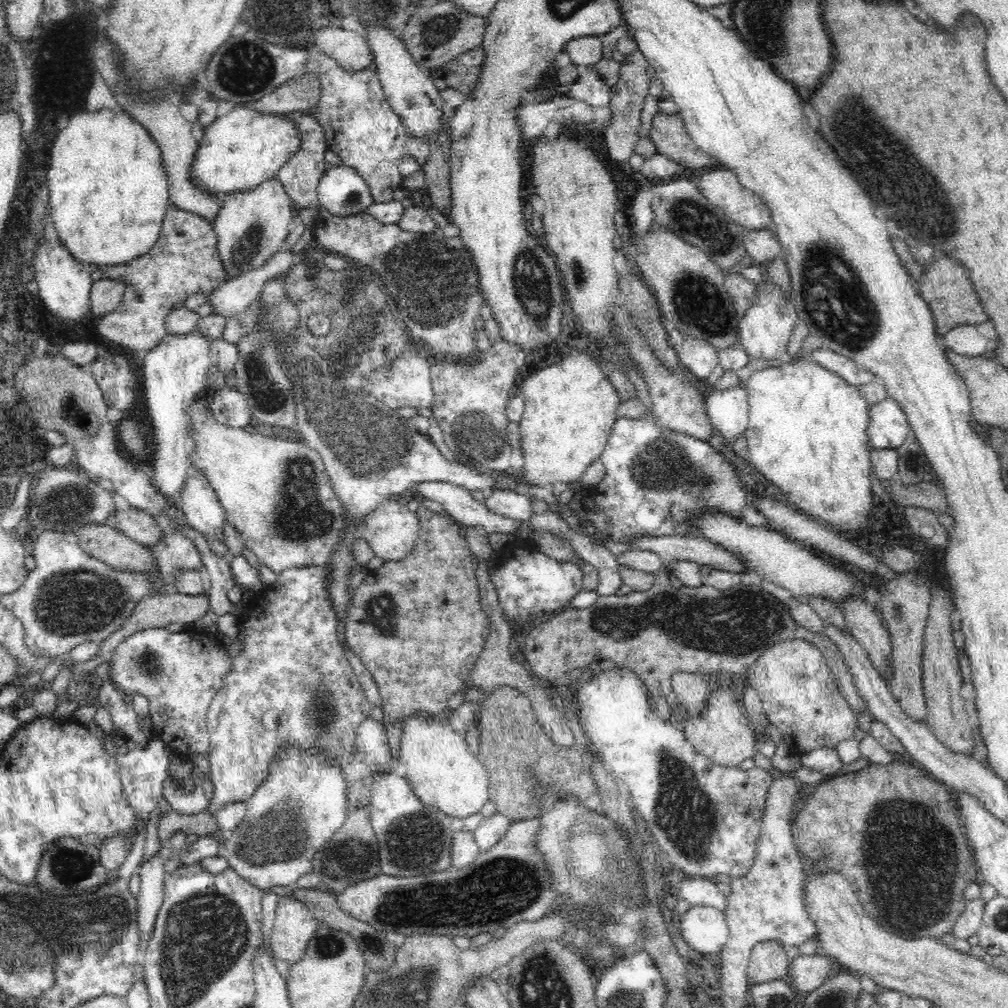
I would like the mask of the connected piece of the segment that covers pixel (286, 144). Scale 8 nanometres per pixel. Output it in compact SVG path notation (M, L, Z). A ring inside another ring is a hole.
M238 104L233 110L218 117L198 136L199 150L192 162L191 179L197 186L203 187L209 194L218 194L223 198L233 191L248 191L270 178L275 178L280 167L298 150L300 150L299 126L290 119L290 114L268 114L267 111L256 110L255 107Z

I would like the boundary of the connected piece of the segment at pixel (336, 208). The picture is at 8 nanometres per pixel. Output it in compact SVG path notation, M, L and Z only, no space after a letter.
M333 166L322 174L317 186L322 207L334 216L356 216L368 213L375 202L364 178L352 167Z

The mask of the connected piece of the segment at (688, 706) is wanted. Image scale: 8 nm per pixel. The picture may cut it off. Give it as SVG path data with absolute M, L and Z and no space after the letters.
M679 672L671 678L671 685L682 709L688 714L697 715L705 711L709 686L704 675Z

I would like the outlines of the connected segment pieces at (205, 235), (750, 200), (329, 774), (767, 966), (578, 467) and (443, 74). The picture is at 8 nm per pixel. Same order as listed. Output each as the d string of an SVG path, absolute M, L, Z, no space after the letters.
M169 207L164 216L160 236L148 254L120 264L100 264L104 279L125 284L124 299L110 314L96 322L102 342L112 344L124 352L148 352L167 334L167 314L183 304L190 296L210 293L226 282L227 269L220 260L217 236L212 222L198 214Z
M718 167L714 170L700 171L693 175L700 192L710 201L710 204L722 209L728 220L743 226L746 230L774 230L773 218L764 200L752 190L742 186L740 178L733 170Z
M292 748L290 752L284 752L282 757L276 757L275 761L271 764L271 773L268 774L267 778L262 781L262 784L260 784L254 791L254 794L247 800L247 814L242 822L234 830L228 830L225 833L224 844L219 850L219 854L224 857L224 866L235 870L240 874L240 877L248 881L248 884L258 888L262 894L272 892L272 890L280 890L280 886L296 886L296 881L299 877L304 876L307 872L311 872L314 854L321 850L329 838L344 824L348 809L350 808L347 795L347 789L350 784L346 782L341 768L339 766L329 766L329 762L325 762L324 756L320 756L320 753L312 752L304 756L304 753L300 752L300 749Z
M764 941L754 945L746 971L750 984L785 978L789 966L786 951L778 941Z
M574 350L562 362L522 379L519 393L525 396L519 422L521 450L516 453L516 467L522 478L531 486L547 488L578 482L586 468L605 451L621 403L616 389L594 358Z
M477 47L448 61L440 70L429 73L428 76L432 80L442 79L446 87L454 88L464 96L468 96L472 94L472 90L480 80L484 59L486 59L486 53L481 47Z

